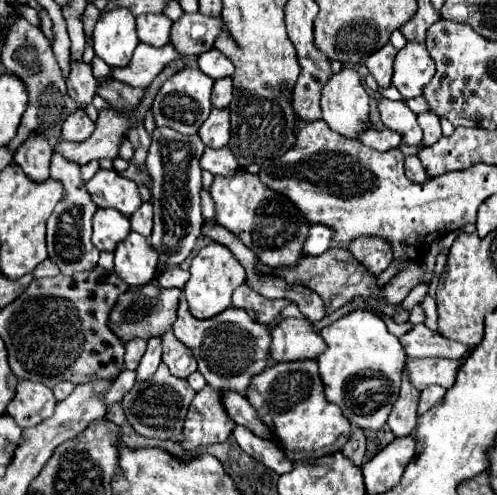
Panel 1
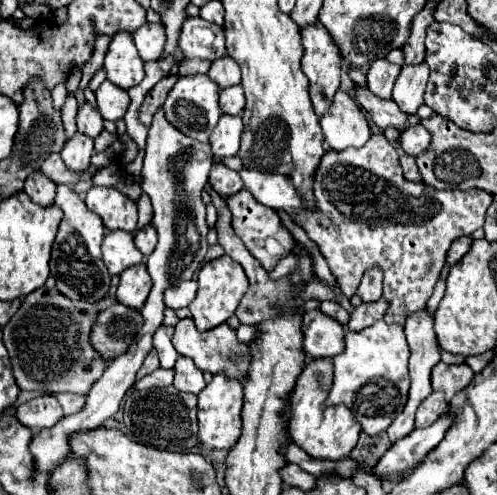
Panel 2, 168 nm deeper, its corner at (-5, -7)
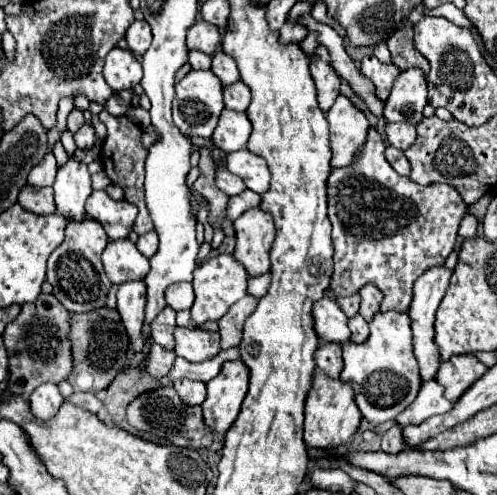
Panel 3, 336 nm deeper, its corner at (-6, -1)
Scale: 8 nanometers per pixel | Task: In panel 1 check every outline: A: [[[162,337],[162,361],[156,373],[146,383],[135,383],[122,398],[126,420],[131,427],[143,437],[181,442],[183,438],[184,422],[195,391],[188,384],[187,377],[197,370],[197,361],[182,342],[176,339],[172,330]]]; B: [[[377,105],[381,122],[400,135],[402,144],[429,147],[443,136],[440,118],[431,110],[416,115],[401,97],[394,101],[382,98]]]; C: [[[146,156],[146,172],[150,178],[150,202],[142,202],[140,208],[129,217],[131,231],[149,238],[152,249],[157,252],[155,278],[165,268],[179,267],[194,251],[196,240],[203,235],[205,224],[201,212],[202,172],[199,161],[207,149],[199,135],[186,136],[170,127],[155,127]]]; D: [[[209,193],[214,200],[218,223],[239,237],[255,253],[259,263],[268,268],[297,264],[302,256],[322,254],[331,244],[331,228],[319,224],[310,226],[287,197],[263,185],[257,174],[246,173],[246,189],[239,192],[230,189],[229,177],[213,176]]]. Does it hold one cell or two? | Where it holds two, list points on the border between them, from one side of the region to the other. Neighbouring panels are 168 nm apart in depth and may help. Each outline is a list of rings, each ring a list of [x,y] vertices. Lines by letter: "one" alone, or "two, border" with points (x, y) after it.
A: two, border (164, 362), (173, 374), (186, 379)
B: two, border (417, 115), (416, 122), (422, 134), (421, 145)
C: two, border (151, 201), (152, 230), (149, 238)
D: two, border (311, 226), (302, 244), (303, 255)

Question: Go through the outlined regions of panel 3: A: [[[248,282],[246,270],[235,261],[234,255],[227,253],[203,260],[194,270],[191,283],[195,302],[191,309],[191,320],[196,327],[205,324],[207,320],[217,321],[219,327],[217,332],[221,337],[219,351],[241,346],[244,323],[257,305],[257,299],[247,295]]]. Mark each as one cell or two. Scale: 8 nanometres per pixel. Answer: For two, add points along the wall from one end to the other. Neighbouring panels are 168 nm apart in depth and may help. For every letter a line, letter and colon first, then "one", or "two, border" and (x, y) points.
A: two, border (247, 295), (236, 301), (216, 320)

